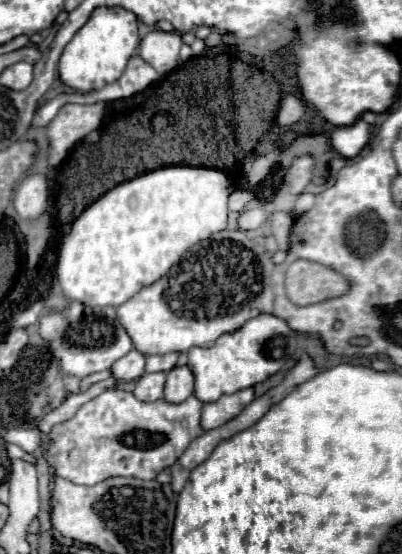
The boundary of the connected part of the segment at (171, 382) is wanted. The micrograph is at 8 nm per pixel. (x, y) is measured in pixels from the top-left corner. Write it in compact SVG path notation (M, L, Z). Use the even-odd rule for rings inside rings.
M188 366L174 368L168 372L166 386L164 386L164 400L172 404L184 402L194 390L194 376Z

